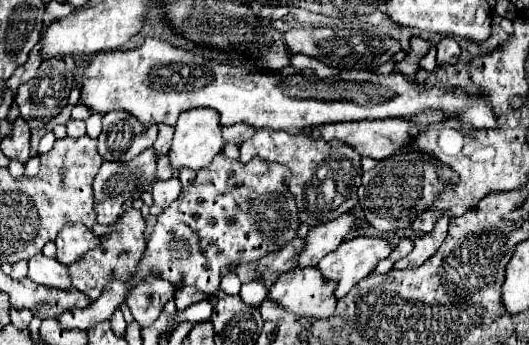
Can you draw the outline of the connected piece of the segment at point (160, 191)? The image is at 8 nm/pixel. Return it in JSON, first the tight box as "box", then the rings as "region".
{"box":[152,178,180,208],"region":[[[170,178],[170,180],[156,180],[152,184],[152,196],[154,204],[160,208],[168,208],[180,194],[180,180]]]}

